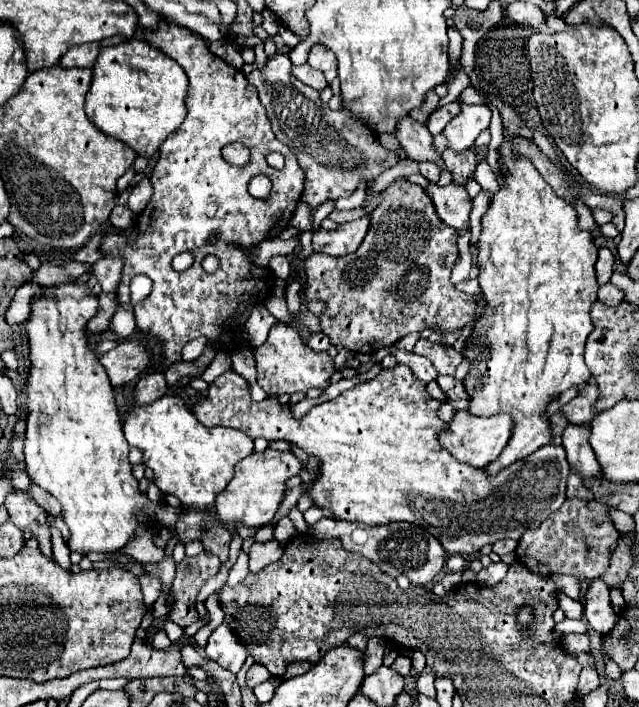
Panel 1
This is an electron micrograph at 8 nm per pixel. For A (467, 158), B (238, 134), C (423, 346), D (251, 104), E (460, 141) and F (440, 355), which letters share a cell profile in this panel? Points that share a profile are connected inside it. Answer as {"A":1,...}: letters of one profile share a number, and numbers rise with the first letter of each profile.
{"A":1,"B":2,"C":3,"D":2,"E":4,"F":3}

